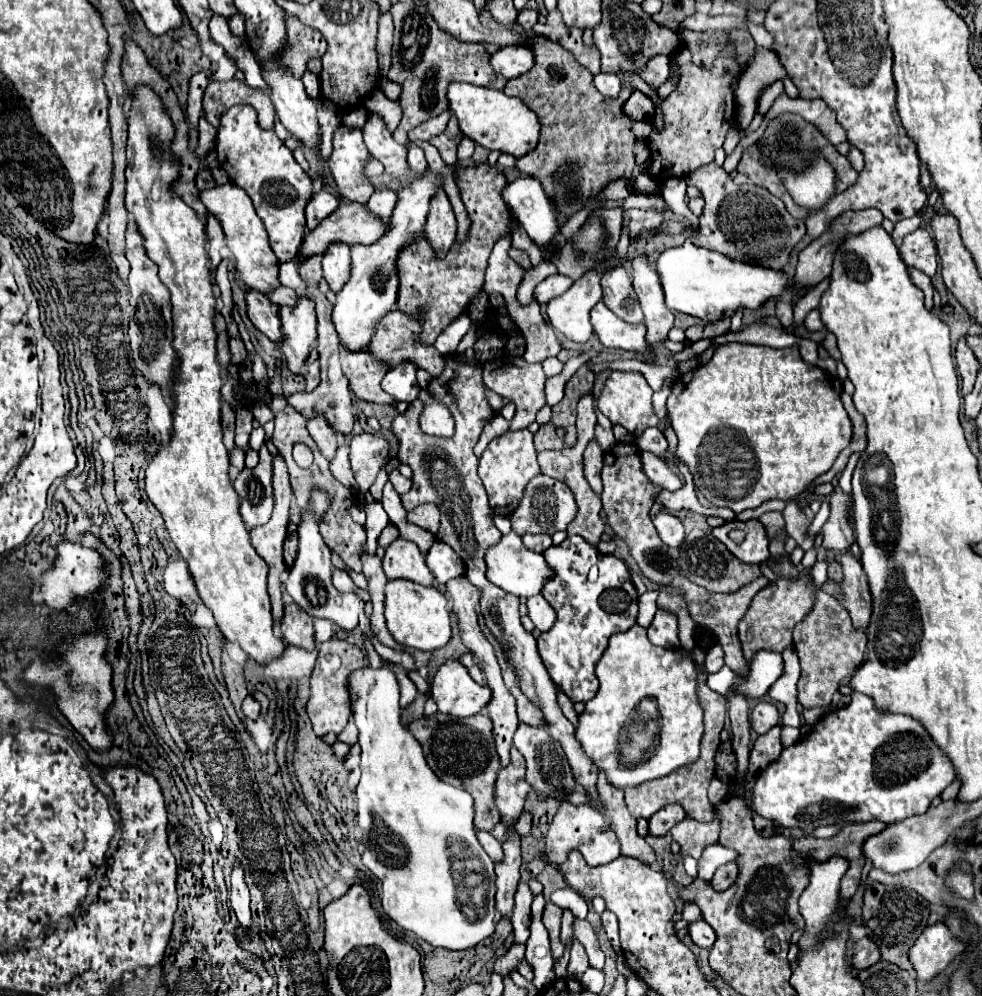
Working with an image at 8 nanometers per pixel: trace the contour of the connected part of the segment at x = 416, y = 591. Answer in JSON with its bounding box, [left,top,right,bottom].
[386,580,450,650]

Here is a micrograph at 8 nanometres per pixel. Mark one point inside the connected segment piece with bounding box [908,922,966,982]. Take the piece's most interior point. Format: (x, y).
(935, 948)

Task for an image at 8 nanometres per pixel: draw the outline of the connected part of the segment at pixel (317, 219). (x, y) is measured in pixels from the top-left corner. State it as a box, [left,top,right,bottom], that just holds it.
[306,188,340,230]

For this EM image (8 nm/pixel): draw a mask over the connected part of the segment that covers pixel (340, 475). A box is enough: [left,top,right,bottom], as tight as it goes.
[330,440,356,490]

